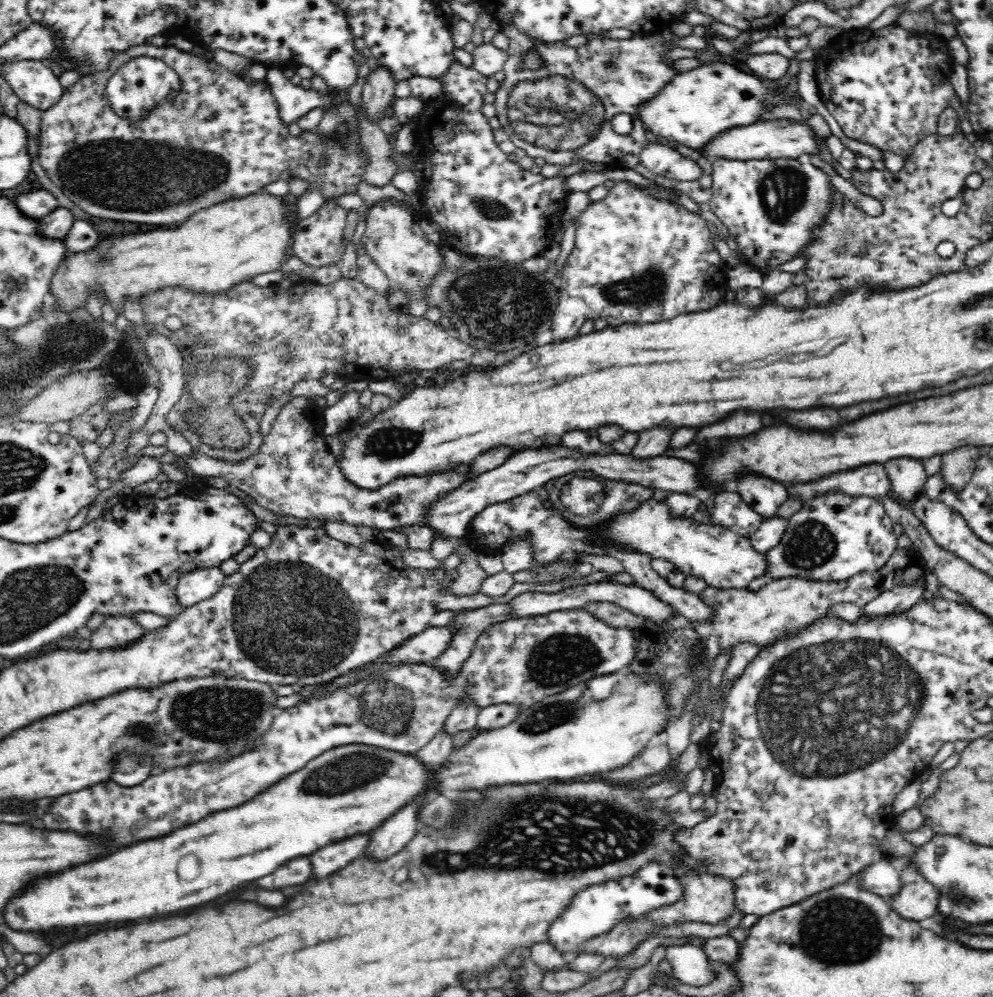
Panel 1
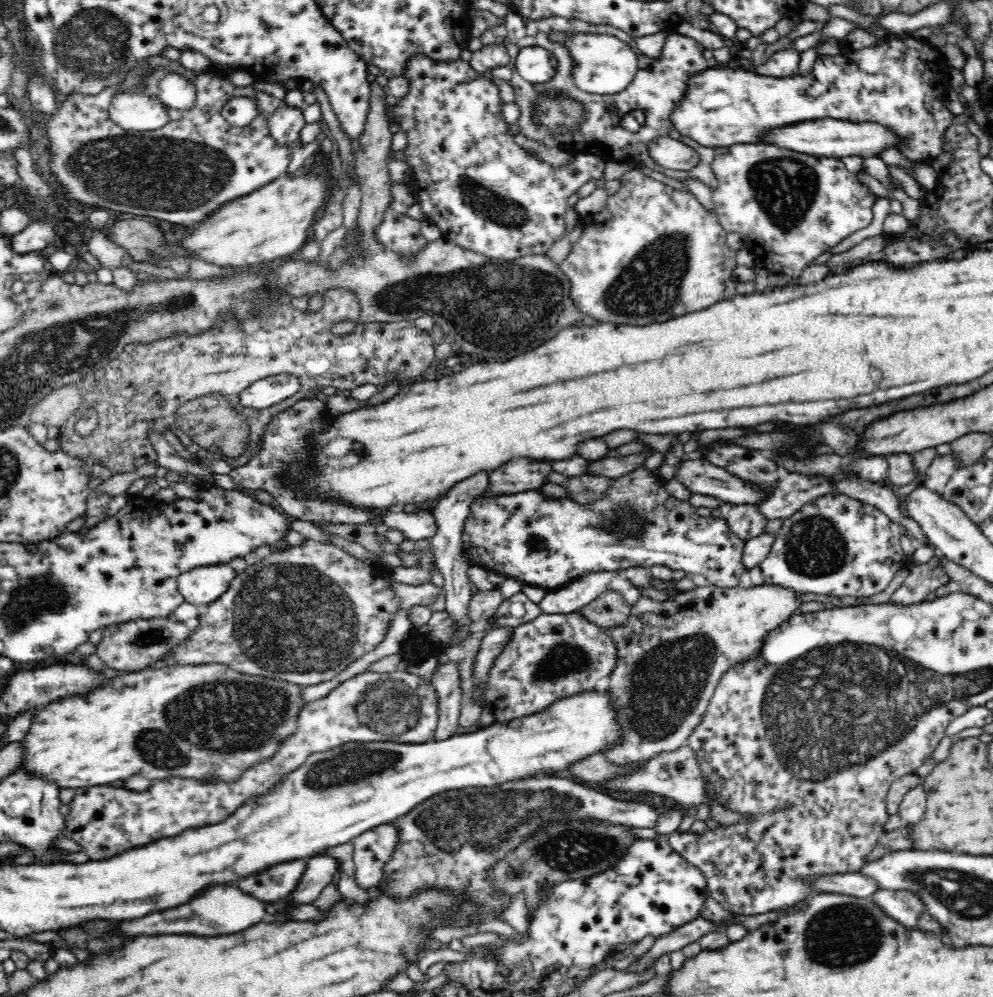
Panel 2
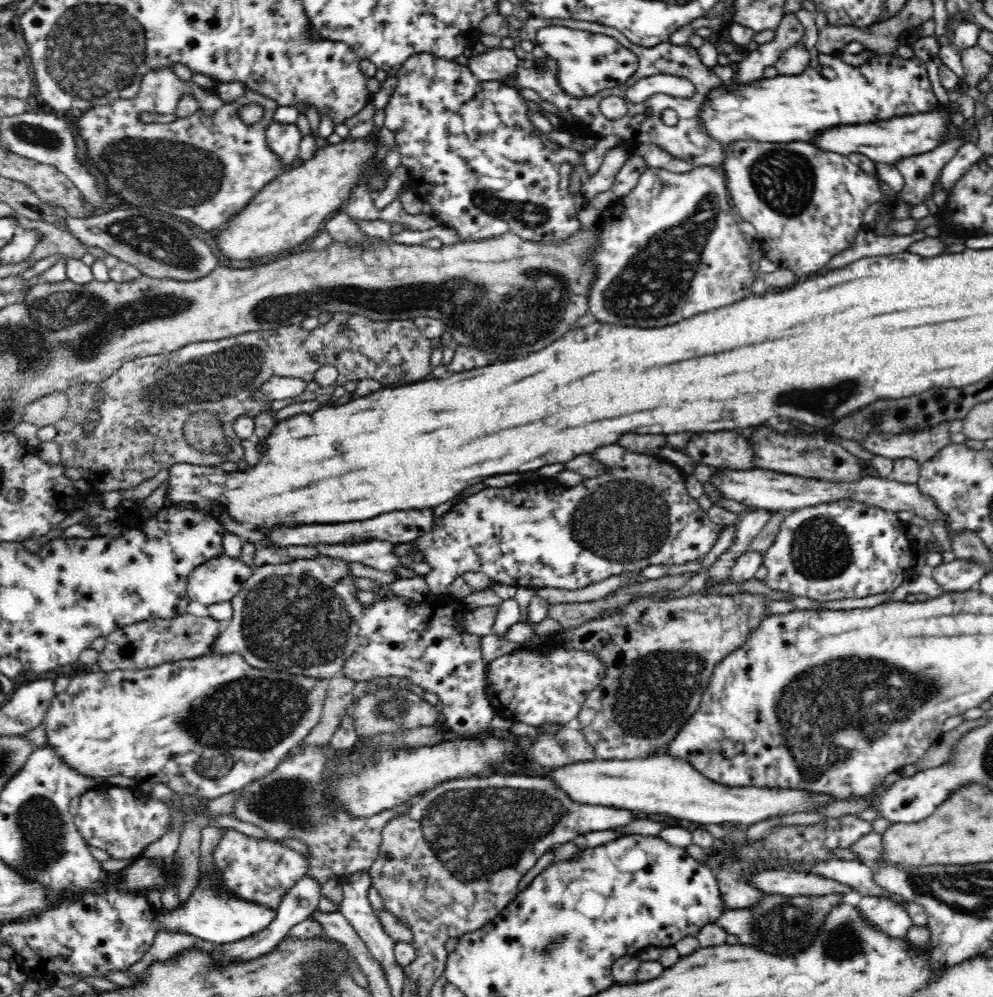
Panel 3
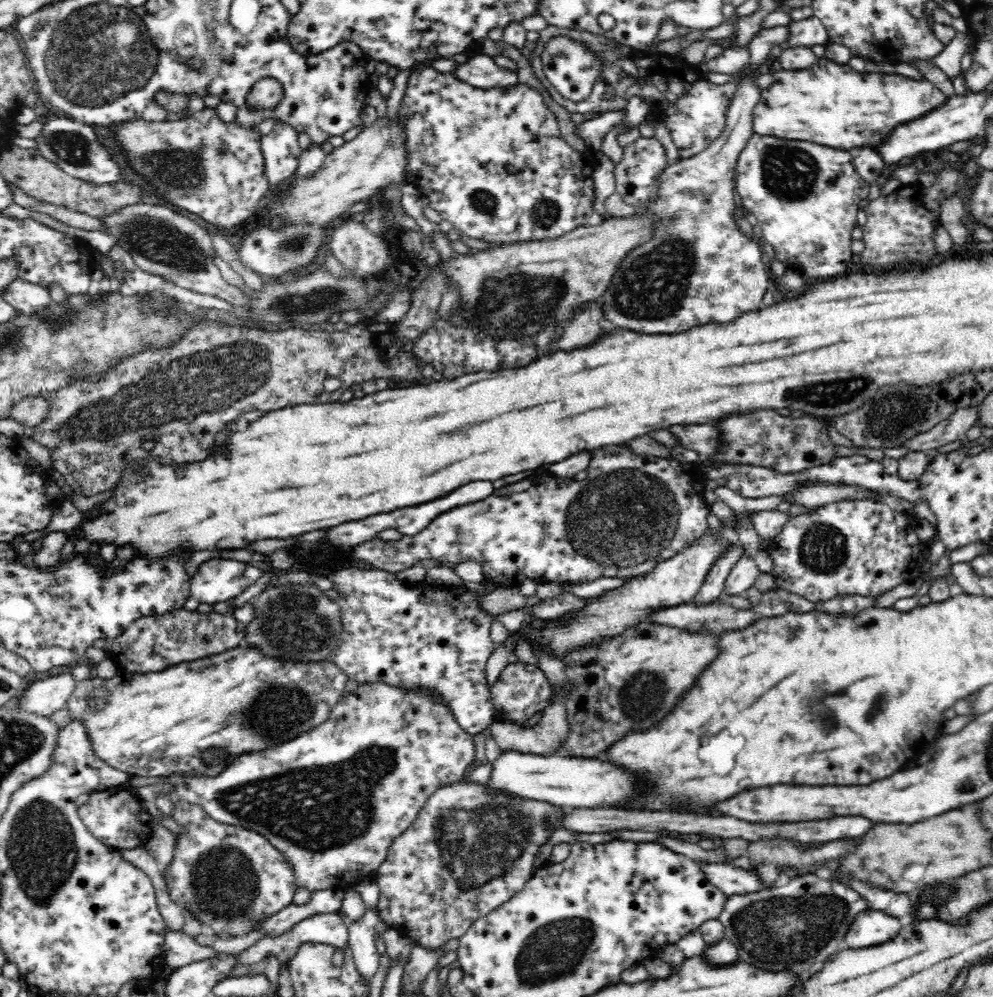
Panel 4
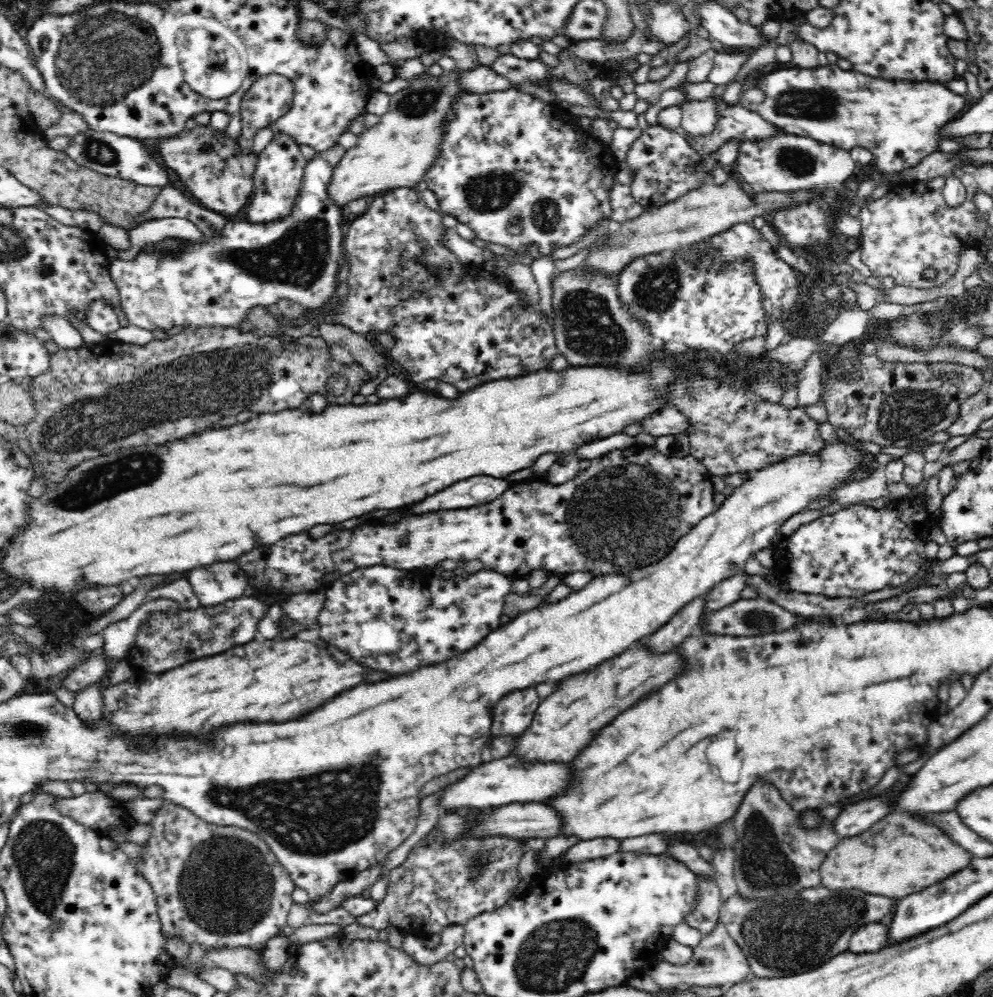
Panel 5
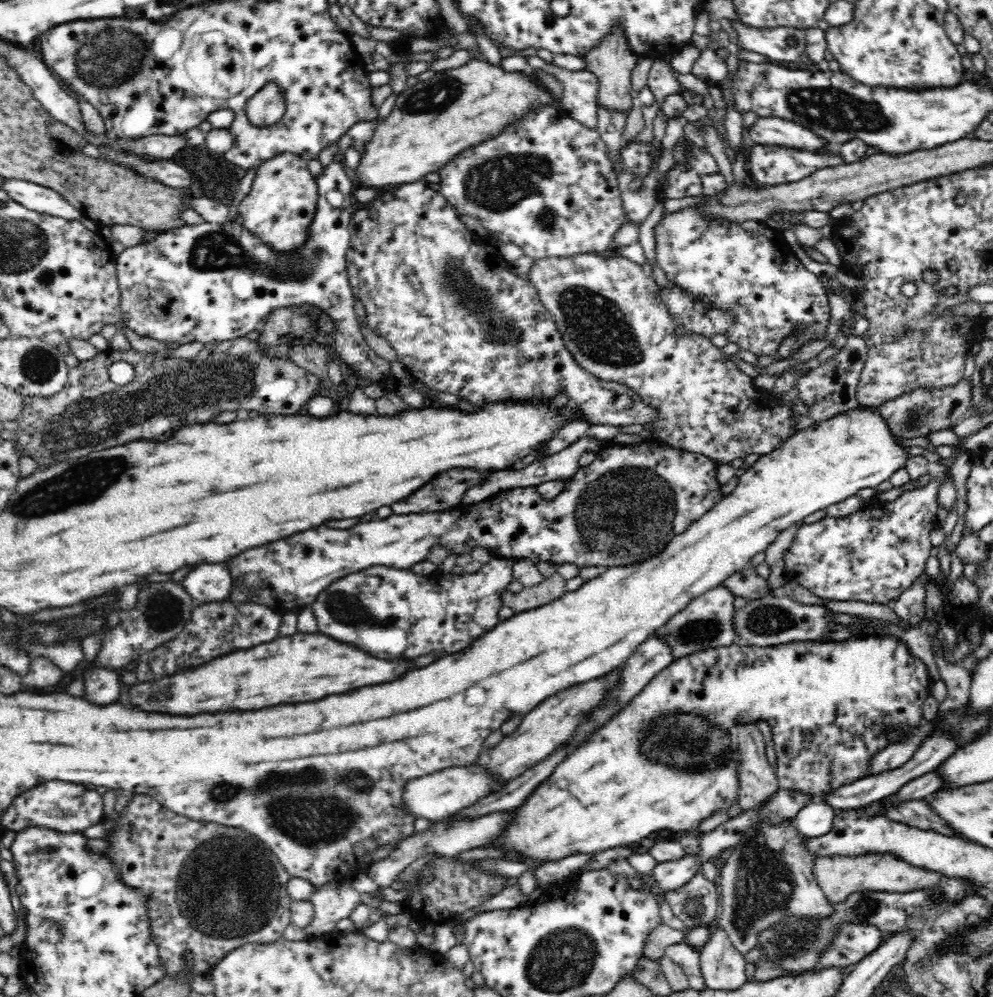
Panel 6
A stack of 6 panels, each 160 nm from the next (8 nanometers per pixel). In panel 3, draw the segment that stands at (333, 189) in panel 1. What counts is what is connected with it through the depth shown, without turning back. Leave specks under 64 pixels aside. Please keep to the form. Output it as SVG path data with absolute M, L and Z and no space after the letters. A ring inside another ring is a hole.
M170 67L150 68L140 80L140 90L134 98L114 98L100 106L90 106L82 110L81 116L74 122L76 135L84 141L86 160L100 172L107 186L107 196L113 202L125 202L129 206L148 207L168 215L180 216L183 220L214 232L226 224L236 212L252 200L256 191L272 182L287 167L281 158L270 150L266 138L267 126L274 120L279 104L256 92L245 89L240 96L232 100L223 100L213 87L204 88L192 80L180 79ZM189 92L198 103L198 110L189 117L182 117L170 123L142 124L138 121L140 112L170 114L176 110L178 98ZM246 102L255 102L264 107L263 117L256 124L246 125L236 115L236 110Z

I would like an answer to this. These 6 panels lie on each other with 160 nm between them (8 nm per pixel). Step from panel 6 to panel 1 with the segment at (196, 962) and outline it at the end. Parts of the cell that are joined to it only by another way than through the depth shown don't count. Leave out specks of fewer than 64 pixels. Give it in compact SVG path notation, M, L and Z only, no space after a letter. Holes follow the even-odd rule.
M294 858L290 862L286 862L282 868L276 868L274 874L256 880L256 886L268 888L268 890L278 890L278 888L286 888L292 884L302 884L304 880L308 880L312 874L312 864L308 858Z

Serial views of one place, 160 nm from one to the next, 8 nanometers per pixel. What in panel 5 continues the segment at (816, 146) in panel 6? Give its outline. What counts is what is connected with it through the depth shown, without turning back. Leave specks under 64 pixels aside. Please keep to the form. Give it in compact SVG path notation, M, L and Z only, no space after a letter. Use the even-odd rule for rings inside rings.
M713 93L706 98L706 100L710 97L714 99L716 107L716 124L714 124L714 130L712 130L710 134L690 134L689 132L681 131L682 137L690 143L690 147L692 147L696 153L700 153L700 156L714 152L720 144L724 144L724 142L730 140L730 138L741 138L744 141L760 140L779 132L778 128L774 128L774 125L762 119L756 111L749 111L745 107L742 107L739 102L729 104L722 96L717 96Z

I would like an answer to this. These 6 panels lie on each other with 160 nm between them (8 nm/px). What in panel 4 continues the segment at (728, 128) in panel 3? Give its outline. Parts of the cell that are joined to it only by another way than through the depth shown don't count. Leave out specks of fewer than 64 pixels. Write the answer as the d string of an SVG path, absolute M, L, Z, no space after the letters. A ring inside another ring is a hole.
M818 57L810 68L793 71L782 70L774 73L776 80L761 90L760 100L752 108L752 133L760 136L788 138L788 140L808 140L830 148L862 148L878 144L888 132L902 122L916 120L946 102L947 97L925 78L914 79L887 73L861 73L844 63Z

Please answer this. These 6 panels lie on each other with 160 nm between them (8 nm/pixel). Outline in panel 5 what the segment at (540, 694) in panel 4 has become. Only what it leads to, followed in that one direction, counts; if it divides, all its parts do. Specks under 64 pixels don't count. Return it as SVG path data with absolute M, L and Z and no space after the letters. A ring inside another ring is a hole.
M535 686L518 688L504 694L493 708L491 737L522 735L532 725L539 706L540 698Z

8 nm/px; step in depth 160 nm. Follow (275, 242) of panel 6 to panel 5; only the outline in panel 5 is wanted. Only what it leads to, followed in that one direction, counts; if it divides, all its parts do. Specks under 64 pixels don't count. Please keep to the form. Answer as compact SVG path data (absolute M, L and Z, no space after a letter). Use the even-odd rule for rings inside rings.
M276 132L268 145L257 155L257 165L253 174L255 186L253 195L245 208L245 218L250 222L272 222L276 218L288 216L294 200L302 188L302 174L306 158L299 144L287 132Z

